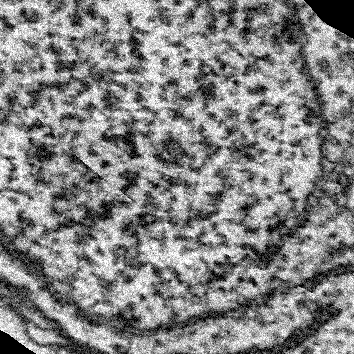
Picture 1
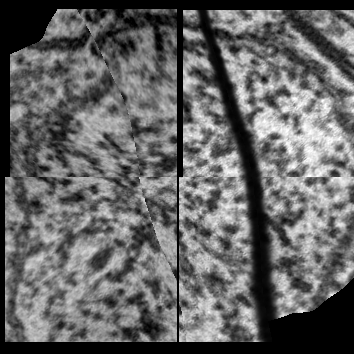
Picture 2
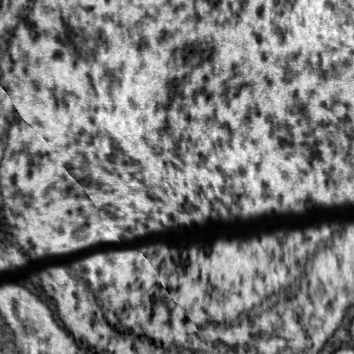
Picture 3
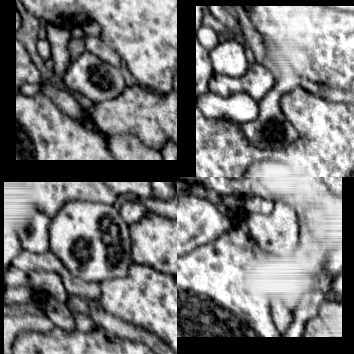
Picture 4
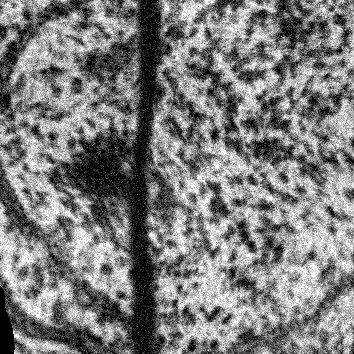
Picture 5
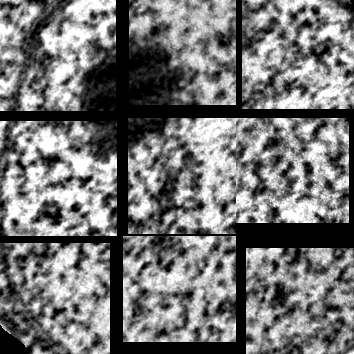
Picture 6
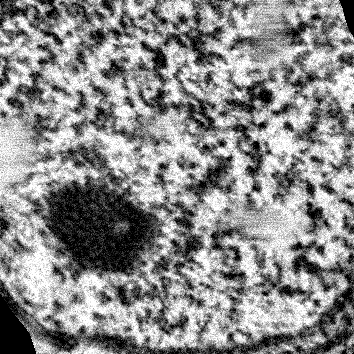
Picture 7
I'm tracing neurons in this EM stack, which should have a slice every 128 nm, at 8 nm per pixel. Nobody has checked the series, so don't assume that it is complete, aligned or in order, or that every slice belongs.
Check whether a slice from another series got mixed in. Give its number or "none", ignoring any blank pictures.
4

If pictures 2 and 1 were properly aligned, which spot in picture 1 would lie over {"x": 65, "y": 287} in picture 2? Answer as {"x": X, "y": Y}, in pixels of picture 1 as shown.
{"x": 258, "y": 31}

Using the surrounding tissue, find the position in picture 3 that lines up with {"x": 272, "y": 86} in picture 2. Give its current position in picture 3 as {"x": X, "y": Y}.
{"x": 47, "y": 191}

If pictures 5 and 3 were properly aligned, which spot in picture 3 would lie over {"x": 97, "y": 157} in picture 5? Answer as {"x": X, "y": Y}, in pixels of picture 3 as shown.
{"x": 78, "y": 160}

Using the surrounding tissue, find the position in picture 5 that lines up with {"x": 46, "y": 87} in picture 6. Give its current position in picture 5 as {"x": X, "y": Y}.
{"x": 73, "y": 246}

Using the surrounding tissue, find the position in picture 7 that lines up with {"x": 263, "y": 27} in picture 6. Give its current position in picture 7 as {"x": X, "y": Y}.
{"x": 30, "y": 106}

